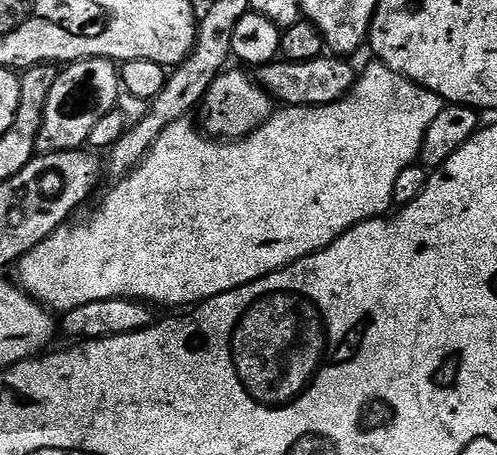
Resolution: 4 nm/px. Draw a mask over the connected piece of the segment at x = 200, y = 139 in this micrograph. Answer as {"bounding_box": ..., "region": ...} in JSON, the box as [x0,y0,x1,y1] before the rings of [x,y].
{"bounding_box":[17,64,445,311],"region":[[[374,64],[361,69],[355,78],[355,85],[340,101],[334,101],[328,105],[293,105],[280,108],[272,112],[268,121],[254,129],[248,137],[231,139],[224,143],[222,140],[204,135],[200,126],[196,122],[195,126],[191,119],[184,119],[165,127],[165,131],[161,131],[157,143],[153,143],[153,147],[147,152],[143,162],[128,177],[114,182],[115,186],[108,191],[103,205],[96,207],[95,214],[84,225],[74,225],[74,223],[62,225],[57,231],[53,231],[53,235],[37,243],[37,247],[33,247],[19,258],[17,281],[23,292],[51,311],[56,311],[55,309],[66,311],[81,307],[85,303],[97,303],[97,299],[121,299],[122,297],[127,297],[130,301],[145,301],[155,307],[160,307],[159,305],[195,307],[211,297],[253,283],[309,255],[320,253],[322,249],[332,245],[342,233],[349,231],[353,226],[360,225],[363,221],[371,221],[375,217],[384,216],[390,210],[387,208],[392,208],[393,205],[391,196],[397,175],[401,175],[405,167],[416,164],[417,158],[423,151],[425,131],[429,131],[429,123],[433,123],[433,119],[441,115],[445,102],[433,91],[422,89],[420,85],[416,85],[408,77],[403,77],[397,71],[393,71],[388,65]]]}

